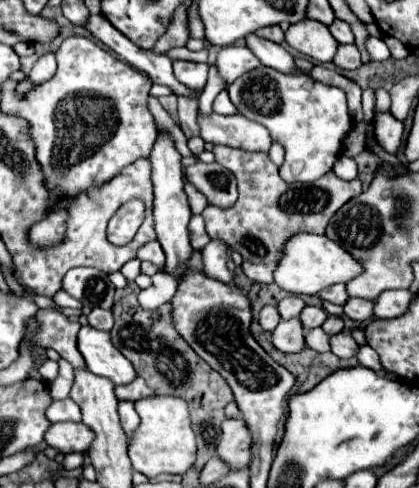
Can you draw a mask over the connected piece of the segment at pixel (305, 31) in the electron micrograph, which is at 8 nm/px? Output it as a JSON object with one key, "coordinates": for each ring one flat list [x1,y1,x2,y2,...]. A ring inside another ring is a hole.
{"coordinates":[[308,18,286,30,286,42,316,62,332,62,338,50,338,42,332,38,328,26]]}

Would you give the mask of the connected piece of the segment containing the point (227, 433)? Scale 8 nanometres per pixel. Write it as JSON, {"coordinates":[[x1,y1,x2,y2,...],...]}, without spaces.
{"coordinates":[[226,418,222,422,222,438,218,444,218,456,228,462,230,470,244,468,252,460,252,432,244,426,244,418]]}

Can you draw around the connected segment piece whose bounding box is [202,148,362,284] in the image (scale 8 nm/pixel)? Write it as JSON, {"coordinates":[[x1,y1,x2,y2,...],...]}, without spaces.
{"coordinates":[[214,148,216,162,228,168,238,180,238,200,230,208,208,204,202,212,210,238,224,240,244,258,244,274,262,284,272,284,274,270,284,252,284,244,298,232,324,234,334,212,362,192,360,180,340,180,334,172,324,174,314,184,288,184,278,176,278,168,264,152,244,152,236,148]]}

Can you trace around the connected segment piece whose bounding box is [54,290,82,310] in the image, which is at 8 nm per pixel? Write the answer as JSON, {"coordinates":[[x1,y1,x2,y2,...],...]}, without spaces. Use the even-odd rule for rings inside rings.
{"coordinates":[[58,290,58,292,56,292,54,302,56,302,60,308,78,308,78,310,82,308,82,306,80,306,80,302,72,300,72,298,70,298,70,296,68,296,64,290]]}

